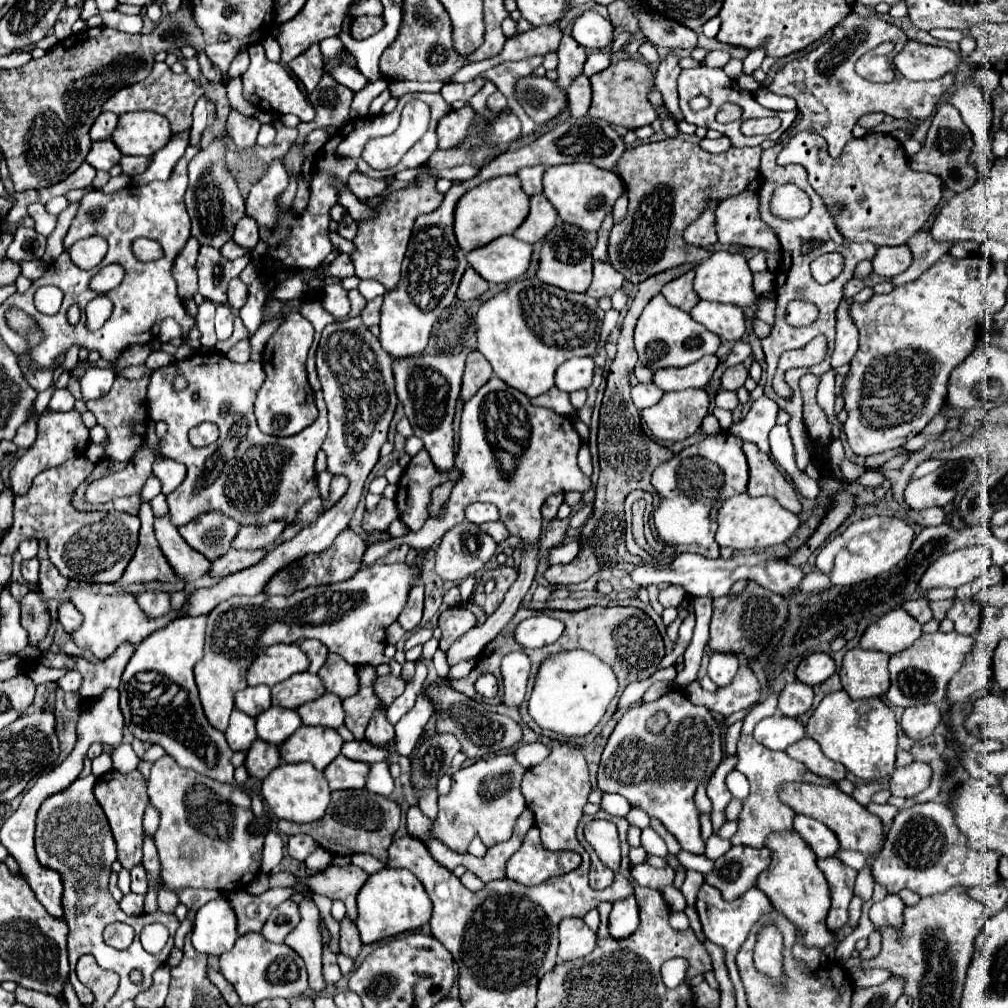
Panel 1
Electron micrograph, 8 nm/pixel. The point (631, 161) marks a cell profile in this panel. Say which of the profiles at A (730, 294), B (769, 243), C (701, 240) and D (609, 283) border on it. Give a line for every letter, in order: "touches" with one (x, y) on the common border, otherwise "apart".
A: touches (704, 260)
B: touches (732, 196)
C: touches (691, 223)
D: touches (617, 270)

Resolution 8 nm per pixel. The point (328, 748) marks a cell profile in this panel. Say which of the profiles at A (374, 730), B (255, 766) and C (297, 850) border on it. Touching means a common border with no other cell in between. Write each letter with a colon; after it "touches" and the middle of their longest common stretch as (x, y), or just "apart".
A: apart
B: touches (280, 754)
C: apart

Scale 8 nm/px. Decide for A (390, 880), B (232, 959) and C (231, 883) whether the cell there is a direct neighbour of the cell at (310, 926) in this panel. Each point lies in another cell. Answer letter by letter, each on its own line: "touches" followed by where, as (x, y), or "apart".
A: apart
B: touches (301, 958)
C: apart

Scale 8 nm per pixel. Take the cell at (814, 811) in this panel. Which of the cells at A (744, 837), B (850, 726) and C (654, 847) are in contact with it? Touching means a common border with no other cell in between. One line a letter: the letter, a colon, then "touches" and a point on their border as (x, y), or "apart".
A: touches (798, 781)
B: apart
C: apart

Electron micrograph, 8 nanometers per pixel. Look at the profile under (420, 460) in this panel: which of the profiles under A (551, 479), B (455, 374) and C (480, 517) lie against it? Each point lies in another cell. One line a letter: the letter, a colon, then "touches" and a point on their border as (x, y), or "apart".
A: touches (460, 473)
B: touches (433, 462)
C: apart

